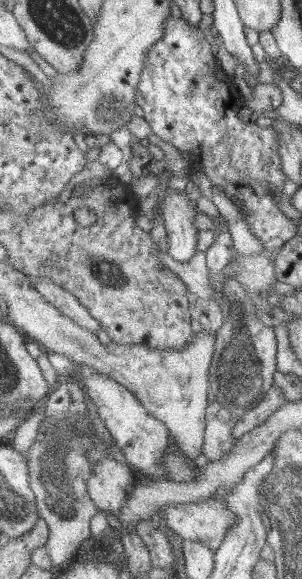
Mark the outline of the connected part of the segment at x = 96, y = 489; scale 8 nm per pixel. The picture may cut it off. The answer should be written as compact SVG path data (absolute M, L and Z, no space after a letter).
M107 457L97 465L88 479L91 499L100 510L109 513L120 512L133 488L134 472L128 463Z

